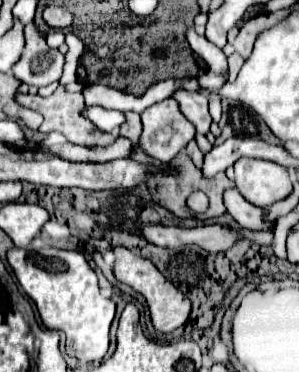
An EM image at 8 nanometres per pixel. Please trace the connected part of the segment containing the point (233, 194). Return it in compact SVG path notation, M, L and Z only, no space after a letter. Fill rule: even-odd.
M229 188L223 192L223 204L227 208L227 212L239 222L241 228L251 228L251 230L269 230L275 224L265 224L263 222L263 214L265 210L259 206L253 206L251 202L247 202L237 188Z

